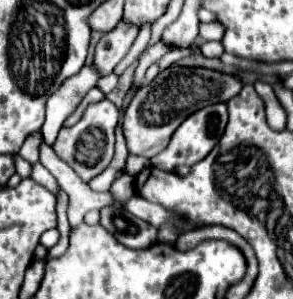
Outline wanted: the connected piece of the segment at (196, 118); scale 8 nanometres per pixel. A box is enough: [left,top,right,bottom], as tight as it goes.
[151,102,227,172]

